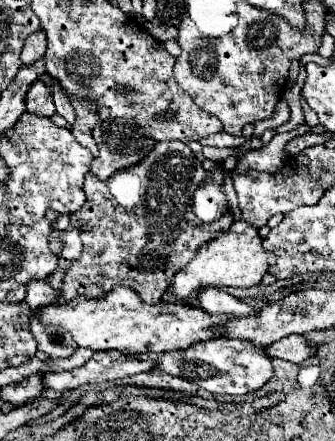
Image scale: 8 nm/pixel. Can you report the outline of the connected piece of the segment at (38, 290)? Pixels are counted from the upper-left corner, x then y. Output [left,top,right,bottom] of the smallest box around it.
[26,280,62,310]

